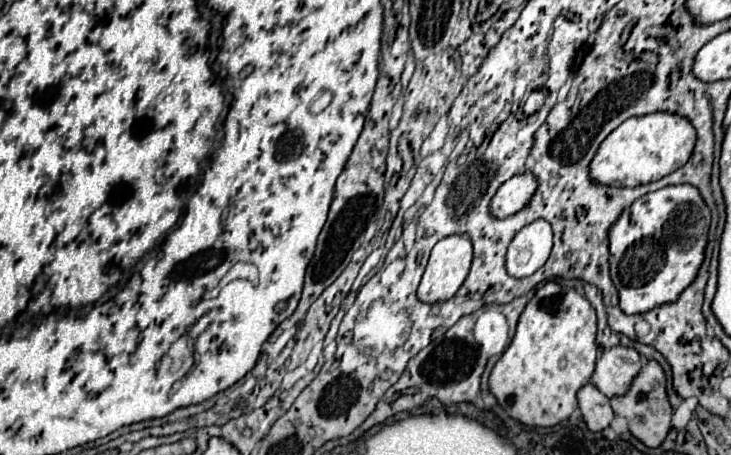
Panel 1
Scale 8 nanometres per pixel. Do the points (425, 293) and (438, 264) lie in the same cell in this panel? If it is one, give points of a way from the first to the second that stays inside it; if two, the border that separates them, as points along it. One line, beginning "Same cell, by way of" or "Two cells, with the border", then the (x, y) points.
Same cell, by way of (424, 292)

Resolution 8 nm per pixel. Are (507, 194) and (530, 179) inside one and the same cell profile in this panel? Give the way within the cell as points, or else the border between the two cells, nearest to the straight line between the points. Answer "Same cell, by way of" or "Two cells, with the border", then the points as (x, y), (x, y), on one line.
Same cell, by way of (506, 191)

